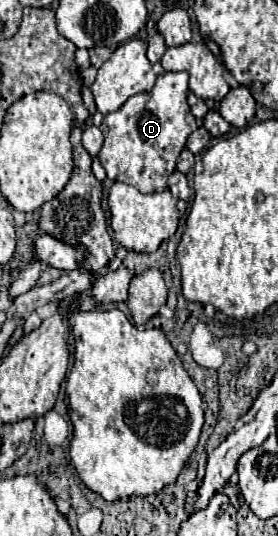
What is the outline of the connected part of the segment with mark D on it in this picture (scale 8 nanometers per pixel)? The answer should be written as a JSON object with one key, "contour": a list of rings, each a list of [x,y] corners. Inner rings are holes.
{"contour":[[[164,72],[158,76],[152,90],[136,94],[126,104],[104,116],[102,132],[104,146],[100,150],[100,164],[104,166],[110,180],[136,186],[142,194],[162,192],[168,176],[176,170],[176,160],[184,150],[186,138],[196,128],[188,104],[188,74],[186,72]]]}

